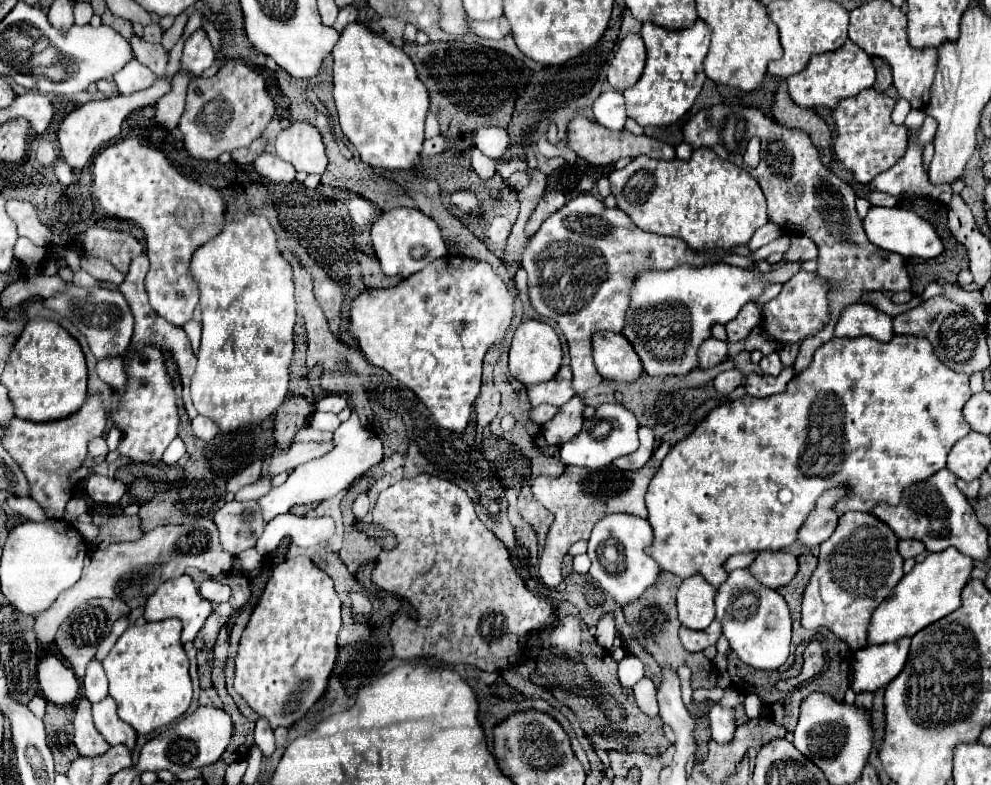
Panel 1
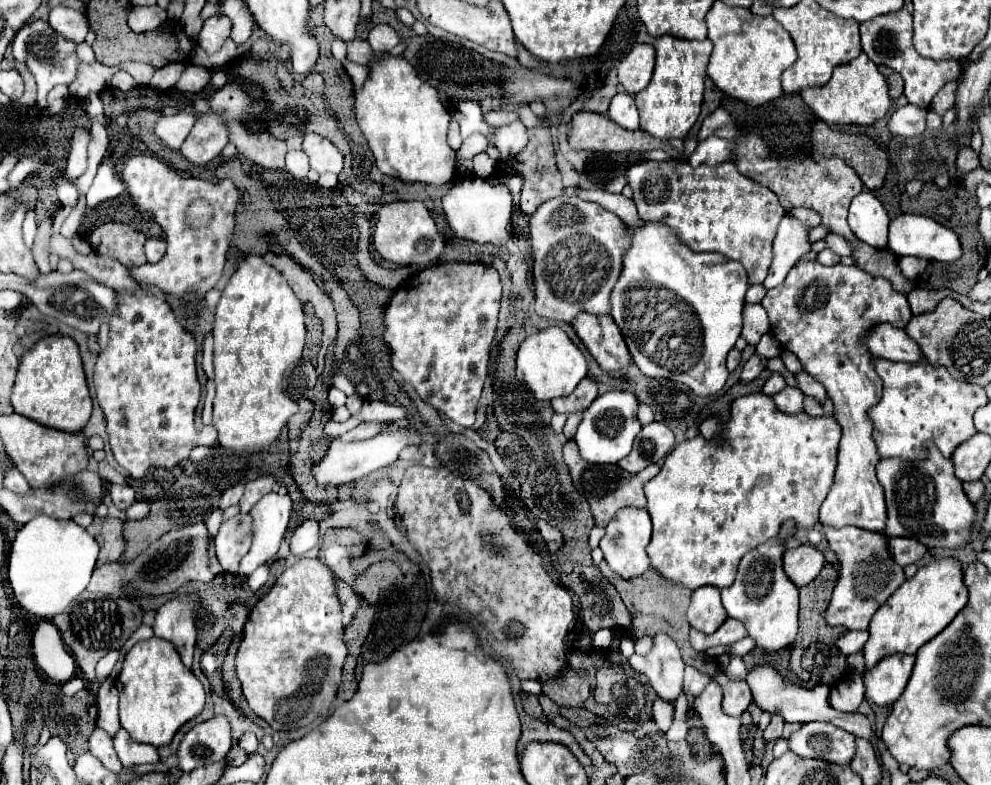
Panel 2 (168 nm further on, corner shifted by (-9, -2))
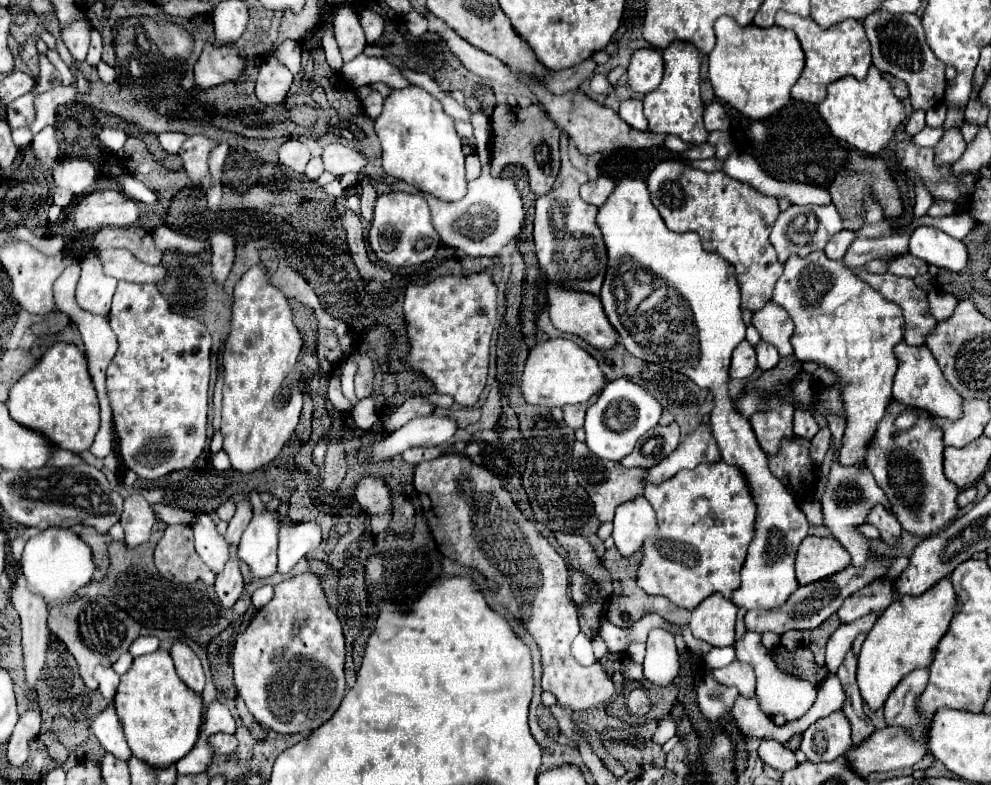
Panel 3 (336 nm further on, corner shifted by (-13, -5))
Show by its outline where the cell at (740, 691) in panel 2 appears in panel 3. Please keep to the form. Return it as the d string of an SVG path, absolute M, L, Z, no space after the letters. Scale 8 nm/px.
M738 660L718 670L706 670L706 674L716 678L720 684L736 686L744 696L750 696L756 686L756 674L752 674L752 668L748 668L748 664L740 664Z

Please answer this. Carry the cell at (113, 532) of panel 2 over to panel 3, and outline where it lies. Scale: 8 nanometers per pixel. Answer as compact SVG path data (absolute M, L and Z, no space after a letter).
M82 528L78 532L78 536L92 548L92 558L96 564L96 572L94 572L94 580L102 580L106 570L108 570L108 544L112 542L110 534L98 534L94 528Z

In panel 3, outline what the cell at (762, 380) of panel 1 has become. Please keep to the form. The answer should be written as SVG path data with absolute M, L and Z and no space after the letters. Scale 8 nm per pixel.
M802 410L794 412L794 434L796 436L812 440L818 430L820 430L820 426L810 412L802 412Z

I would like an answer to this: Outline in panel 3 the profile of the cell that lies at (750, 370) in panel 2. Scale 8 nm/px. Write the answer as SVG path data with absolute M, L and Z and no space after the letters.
M758 342L756 354L758 354L758 366L760 366L762 370L774 368L774 366L778 364L778 360L780 360L780 354L776 352L776 346L764 344L764 342Z

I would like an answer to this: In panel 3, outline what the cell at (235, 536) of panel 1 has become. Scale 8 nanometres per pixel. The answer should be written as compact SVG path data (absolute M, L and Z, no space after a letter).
M230 546L230 560L226 562L224 570L216 576L216 584L214 584L216 596L224 608L232 608L244 590L244 578L240 574L236 550L238 550L236 546Z

